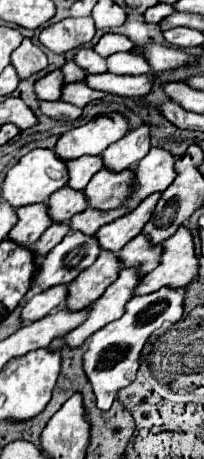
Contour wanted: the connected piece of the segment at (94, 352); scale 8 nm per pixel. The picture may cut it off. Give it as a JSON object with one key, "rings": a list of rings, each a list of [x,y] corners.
{"rings":[[[162,287],[160,291],[150,295],[132,297],[126,303],[126,311],[118,321],[108,323],[88,339],[86,351],[82,355],[82,367],[92,385],[96,405],[100,411],[108,411],[116,393],[134,381],[144,343],[156,329],[162,327],[162,323],[166,321],[176,323],[182,317],[184,311],[182,303],[184,303],[184,289],[168,289],[168,287]]]}

